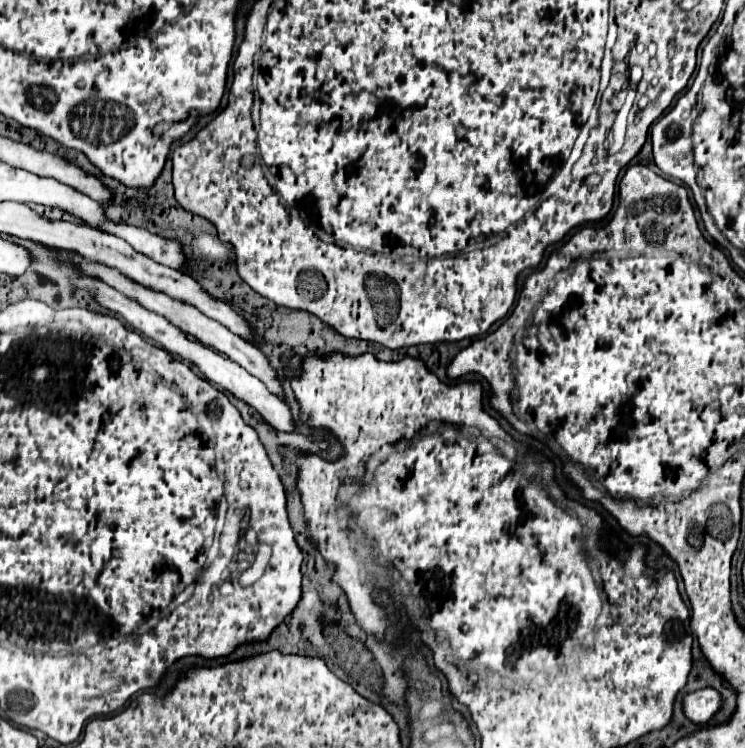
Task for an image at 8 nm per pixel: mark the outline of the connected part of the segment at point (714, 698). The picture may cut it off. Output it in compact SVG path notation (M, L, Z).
M703 688L683 698L683 712L695 724L707 724L723 708L723 696L715 688Z

